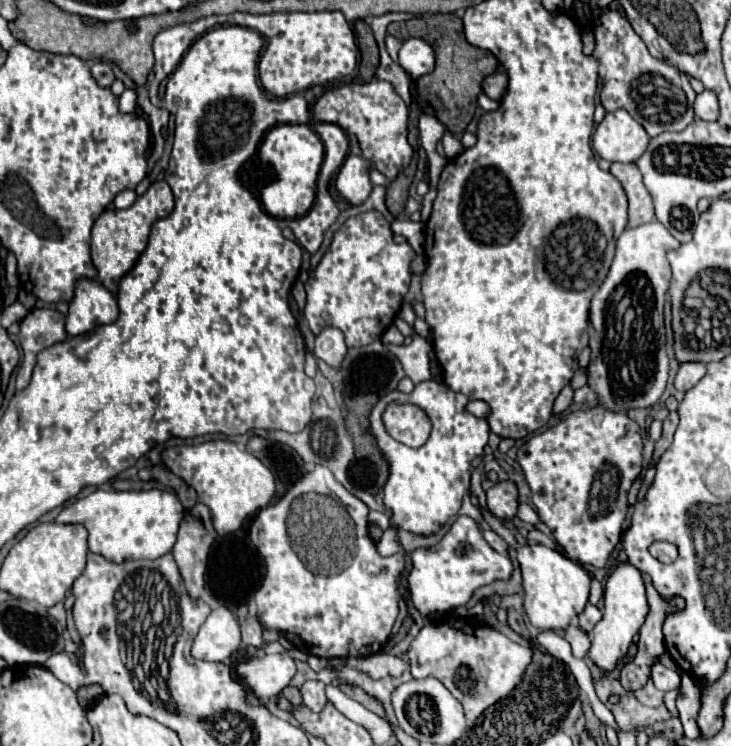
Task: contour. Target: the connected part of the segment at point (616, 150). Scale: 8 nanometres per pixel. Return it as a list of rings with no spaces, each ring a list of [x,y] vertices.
[[[625,110],[607,112],[593,134],[593,148],[609,162],[635,162],[647,144],[649,134]]]

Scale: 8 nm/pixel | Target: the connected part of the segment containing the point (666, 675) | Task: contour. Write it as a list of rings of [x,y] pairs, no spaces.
[[[655,662],[653,668],[651,668],[651,678],[653,678],[653,684],[663,690],[663,692],[669,692],[669,690],[677,690],[679,684],[681,684],[681,678],[679,678],[679,672],[677,670],[671,670],[671,668],[665,668],[661,662]]]

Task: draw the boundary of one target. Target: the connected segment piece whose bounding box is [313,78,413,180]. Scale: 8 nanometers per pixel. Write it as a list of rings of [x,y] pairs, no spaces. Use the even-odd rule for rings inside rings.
[[[371,80],[365,84],[345,84],[327,90],[313,105],[313,116],[317,122],[331,122],[341,126],[347,134],[355,134],[363,156],[389,180],[409,166],[413,148],[407,142],[407,106],[387,80]]]

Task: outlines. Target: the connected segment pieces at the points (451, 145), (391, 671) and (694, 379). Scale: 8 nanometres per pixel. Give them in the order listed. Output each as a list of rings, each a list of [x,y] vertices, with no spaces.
[[[449,132],[443,136],[441,142],[443,142],[443,148],[445,148],[445,156],[447,156],[447,158],[455,158],[461,150],[465,150],[463,144],[461,144],[453,134],[449,134]]]
[[[385,652],[367,656],[367,658],[349,658],[349,666],[357,668],[361,672],[367,672],[375,680],[385,678],[385,676],[399,678],[409,668],[403,658],[393,656],[393,654],[385,654]]]
[[[685,362],[679,366],[677,376],[675,376],[675,388],[677,390],[691,390],[703,376],[705,376],[705,364],[701,362]]]

